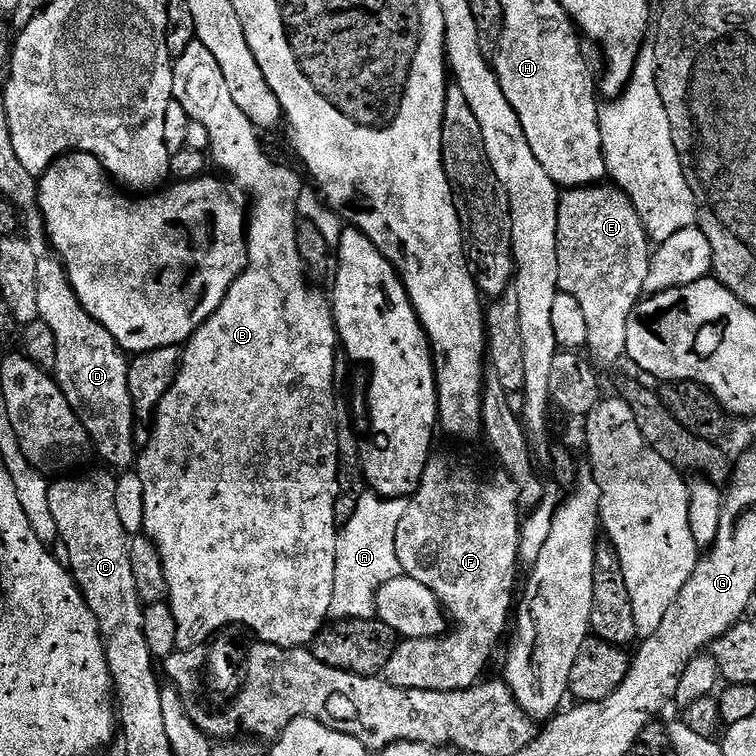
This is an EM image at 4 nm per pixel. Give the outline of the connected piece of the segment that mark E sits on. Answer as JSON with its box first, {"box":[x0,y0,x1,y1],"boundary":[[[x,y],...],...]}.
{"box":[558,182,652,364],"boundary":[[[601,182],[589,184],[586,188],[561,191],[558,206],[558,282],[561,292],[578,298],[578,304],[586,314],[586,348],[597,361],[616,364],[625,359],[626,326],[632,311],[645,295],[643,287],[652,253],[642,218],[622,189]]]}

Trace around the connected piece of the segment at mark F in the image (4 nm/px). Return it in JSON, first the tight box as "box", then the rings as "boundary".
{"box":[382,454,522,692],"boundary":[[[436,454],[424,468],[420,489],[408,500],[408,509],[402,522],[398,522],[396,531],[401,573],[414,578],[414,582],[422,582],[422,586],[430,586],[454,627],[447,634],[433,640],[404,640],[397,643],[394,654],[390,662],[386,662],[382,673],[383,679],[389,684],[410,690],[435,692],[460,692],[463,688],[471,688],[485,675],[484,667],[487,666],[496,643],[500,639],[503,641],[509,631],[510,613],[518,592],[516,568],[520,564],[522,505],[516,484],[508,473],[495,471],[479,472],[460,460]]]}

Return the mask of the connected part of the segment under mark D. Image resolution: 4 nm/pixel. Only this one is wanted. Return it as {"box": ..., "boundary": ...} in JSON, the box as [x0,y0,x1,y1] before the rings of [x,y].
{"box":[38,255,138,470],"boundary":[[[45,255],[38,262],[38,310],[40,311],[40,319],[46,322],[46,326],[50,326],[50,330],[54,330],[54,338],[58,342],[58,362],[54,369],[54,375],[56,377],[56,384],[62,390],[62,394],[66,394],[66,402],[70,402],[70,406],[76,411],[76,416],[82,422],[82,426],[88,431],[90,437],[91,447],[94,452],[97,452],[102,459],[105,460],[108,465],[113,469],[120,468],[119,470],[128,470],[135,465],[138,459],[138,449],[134,438],[132,437],[132,426],[134,423],[134,417],[132,415],[132,399],[130,398],[130,386],[128,385],[128,361],[129,357],[126,355],[124,349],[118,346],[118,342],[110,334],[110,330],[106,330],[106,326],[102,326],[98,323],[93,316],[80,305],[79,298],[76,297],[76,292],[72,288],[71,282],[68,280],[68,272],[64,269],[64,265],[60,263],[59,259],[55,255]]]}

